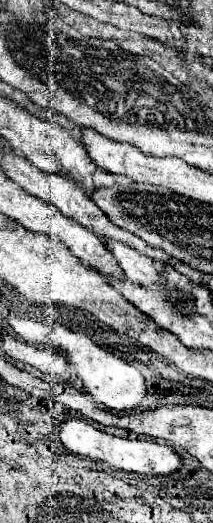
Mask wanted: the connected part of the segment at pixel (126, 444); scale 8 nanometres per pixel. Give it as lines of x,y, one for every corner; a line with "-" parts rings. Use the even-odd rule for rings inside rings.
70,418
68,422
64,422
62,430
60,430
60,436
62,436
62,442
68,450
80,450
80,456
86,456
90,460
106,462
108,466
112,466
116,470
150,474
150,476
168,476
168,474
174,474
182,468
180,454
174,452
174,448
170,448
170,446
162,446
162,444
148,442
148,440
120,438
120,436
96,430
92,424
84,422
84,420
78,420
78,418

